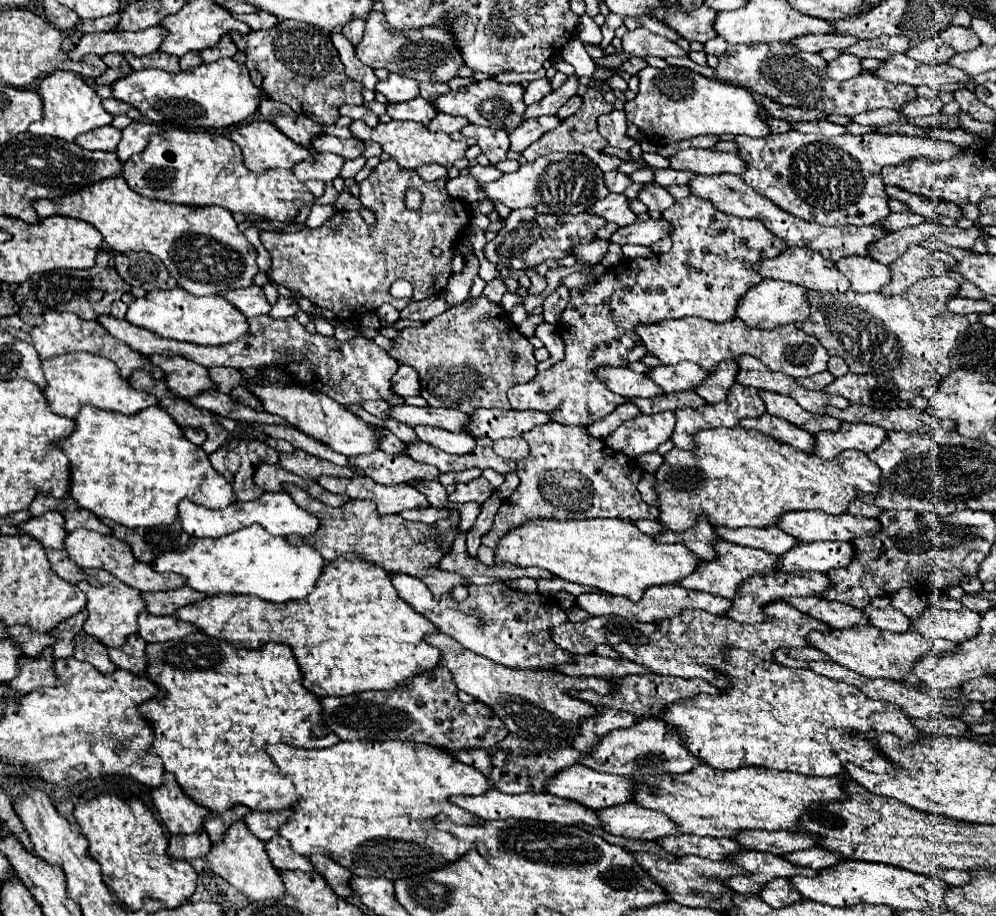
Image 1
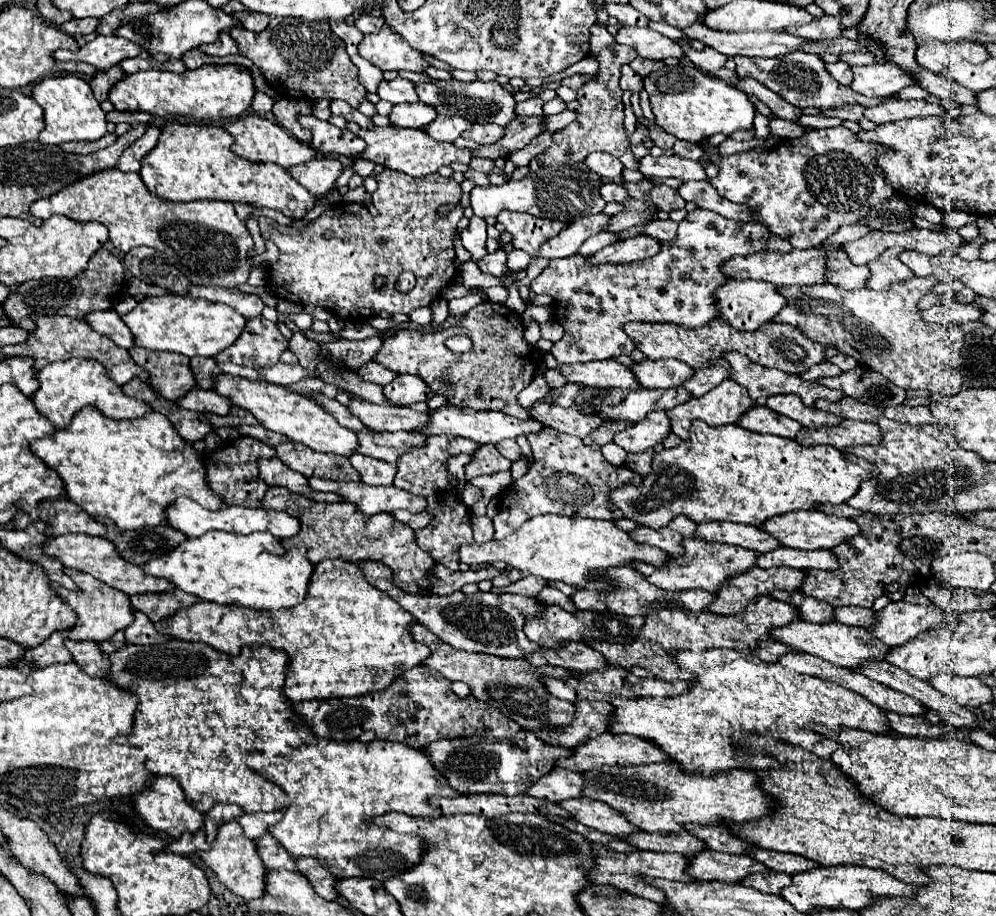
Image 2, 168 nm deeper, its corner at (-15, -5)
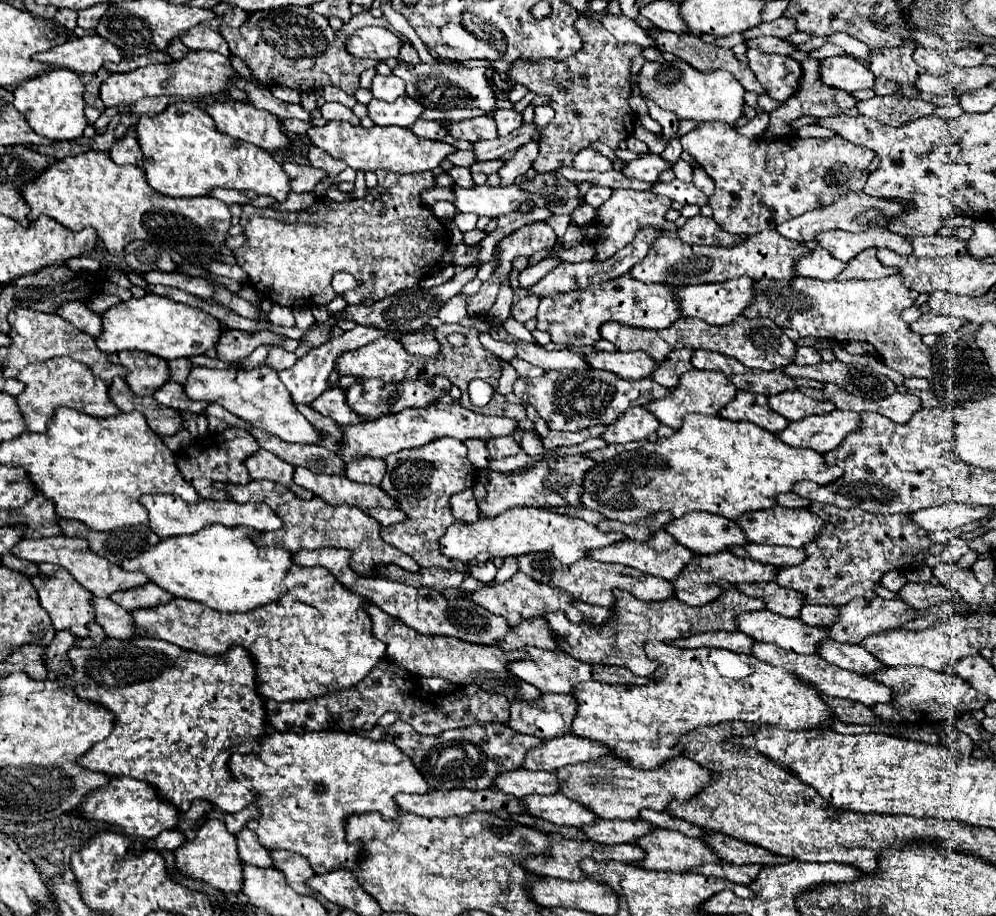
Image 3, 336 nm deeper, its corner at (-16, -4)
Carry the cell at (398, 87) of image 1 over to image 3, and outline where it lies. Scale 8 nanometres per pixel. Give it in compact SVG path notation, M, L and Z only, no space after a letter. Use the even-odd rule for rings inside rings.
M376 75L370 91L376 99L382 99L382 101L396 101L398 97L406 95L404 81L400 81L400 77L394 77L394 75L390 75L390 77Z

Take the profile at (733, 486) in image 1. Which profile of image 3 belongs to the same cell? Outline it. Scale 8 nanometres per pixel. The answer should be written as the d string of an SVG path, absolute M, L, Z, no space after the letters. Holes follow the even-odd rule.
M688 415L682 429L672 437L646 443L640 449L624 451L610 461L602 461L584 477L584 505L600 511L606 519L622 523L638 523L652 517L658 511L672 511L674 517L682 517L690 511L706 511L726 519L740 519L744 513L776 507L776 495L790 493L798 481L814 481L828 485L840 479L844 473L838 465L828 465L822 453L808 447L790 447L782 443L774 433L768 433L752 423L728 421L722 417Z

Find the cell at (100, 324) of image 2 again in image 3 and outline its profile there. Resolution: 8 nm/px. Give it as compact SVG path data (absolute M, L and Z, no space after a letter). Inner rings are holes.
M70 301L68 305L62 305L58 315L62 315L66 321L70 321L72 325L76 325L78 329L82 329L84 333L88 333L92 337L102 335L102 319L100 319L100 315L94 313L92 309L88 309L80 301Z

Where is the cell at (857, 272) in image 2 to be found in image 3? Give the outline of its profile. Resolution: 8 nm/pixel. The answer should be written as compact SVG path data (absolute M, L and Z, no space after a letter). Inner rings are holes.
M822 247L814 249L812 257L804 257L804 261L800 261L800 265L796 265L796 273L800 277L814 277L814 279L822 279L822 281L836 279L840 275L840 271L844 271L844 269L846 269L846 263L838 261Z

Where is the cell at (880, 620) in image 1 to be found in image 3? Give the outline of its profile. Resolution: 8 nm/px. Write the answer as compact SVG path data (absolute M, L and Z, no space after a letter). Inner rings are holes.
M806 605L804 613L800 617L804 621L808 621L808 625L832 625L838 621L838 607Z

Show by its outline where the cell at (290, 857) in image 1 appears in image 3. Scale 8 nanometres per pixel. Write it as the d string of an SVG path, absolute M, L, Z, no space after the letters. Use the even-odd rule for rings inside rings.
M242 829L238 835L238 853L240 853L240 859L248 865L256 865L256 867L274 867L274 861L270 857L270 851L260 845L256 833L252 833L250 829Z

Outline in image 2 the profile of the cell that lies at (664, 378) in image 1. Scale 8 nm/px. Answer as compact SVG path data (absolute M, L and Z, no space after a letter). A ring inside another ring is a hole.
M641 360L629 370L645 388L677 388L693 374L693 368L679 360Z

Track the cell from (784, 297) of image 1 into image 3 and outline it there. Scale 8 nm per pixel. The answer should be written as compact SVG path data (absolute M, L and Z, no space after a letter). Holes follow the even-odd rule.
M750 277L728 279L724 283L702 283L702 285L688 285L678 289L678 299L682 305L682 313L686 317L698 317L710 325L730 325L738 315L744 313L754 301L754 281Z

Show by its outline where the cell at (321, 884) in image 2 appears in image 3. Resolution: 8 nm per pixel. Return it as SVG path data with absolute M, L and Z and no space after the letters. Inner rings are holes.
M272 851L272 859L276 861L276 869L280 869L286 875L288 885L296 889L296 893L312 895L312 887L308 885L308 879L314 877L314 871L308 861L304 861L298 853L288 851Z

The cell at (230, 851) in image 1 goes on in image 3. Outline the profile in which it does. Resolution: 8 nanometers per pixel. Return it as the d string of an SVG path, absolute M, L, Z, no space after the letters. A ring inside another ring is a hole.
M208 819L200 829L194 841L186 841L184 847L176 849L176 867L192 877L192 879L202 879L206 883L210 883L212 887L224 891L226 895L236 895L242 889L244 883L244 875L242 875L242 859L238 855L238 847L236 847L236 835L228 833L224 821L218 819Z

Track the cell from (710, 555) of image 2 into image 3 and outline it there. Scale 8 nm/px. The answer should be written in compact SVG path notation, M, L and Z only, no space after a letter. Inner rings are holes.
M660 531L656 533L656 537L648 543L638 543L638 541L622 541L620 545L612 545L608 549L596 549L596 553L592 553L592 559L600 559L600 561L606 561L606 563L620 563L620 565L626 565L626 567L634 567L642 573L650 573L650 575L658 575L658 577L664 577L668 581L674 581L688 563L692 563L696 557L700 557L700 553L680 545L674 537L670 537L666 531Z

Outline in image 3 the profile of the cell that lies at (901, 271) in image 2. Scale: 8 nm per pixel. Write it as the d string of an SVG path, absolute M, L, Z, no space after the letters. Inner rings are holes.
M866 249L856 259L848 263L848 267L842 271L838 281L842 279L880 279L890 275L890 271L896 271L894 267L880 265L880 259L876 255L878 249Z

